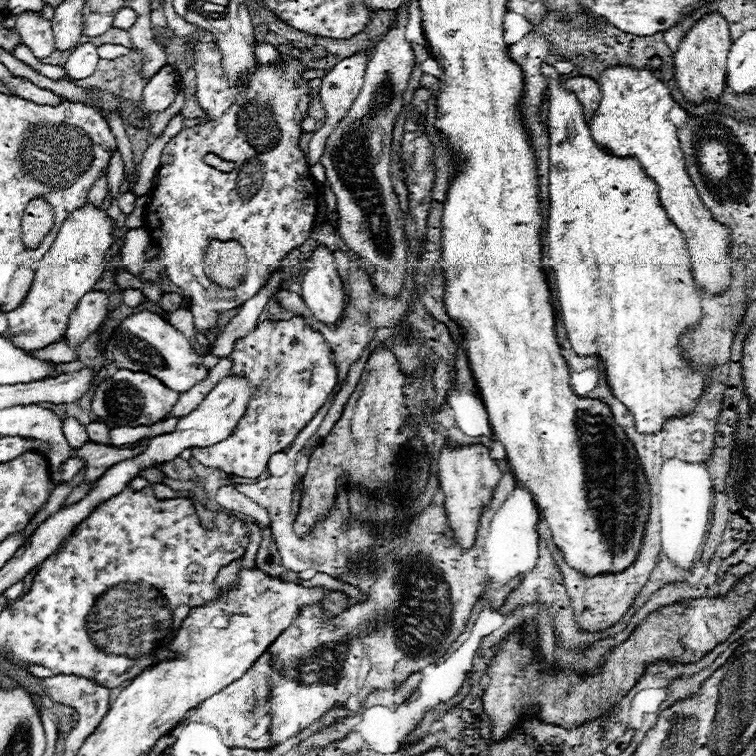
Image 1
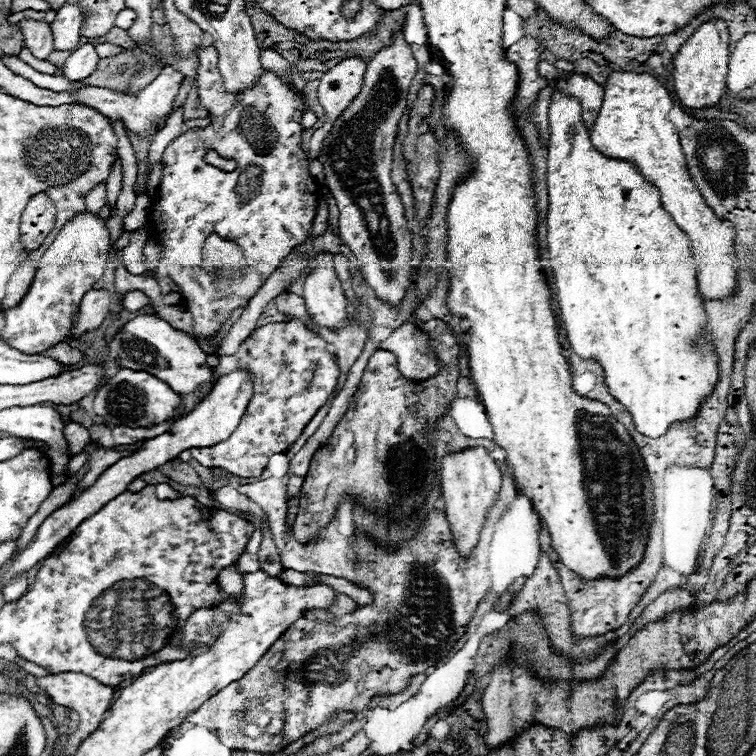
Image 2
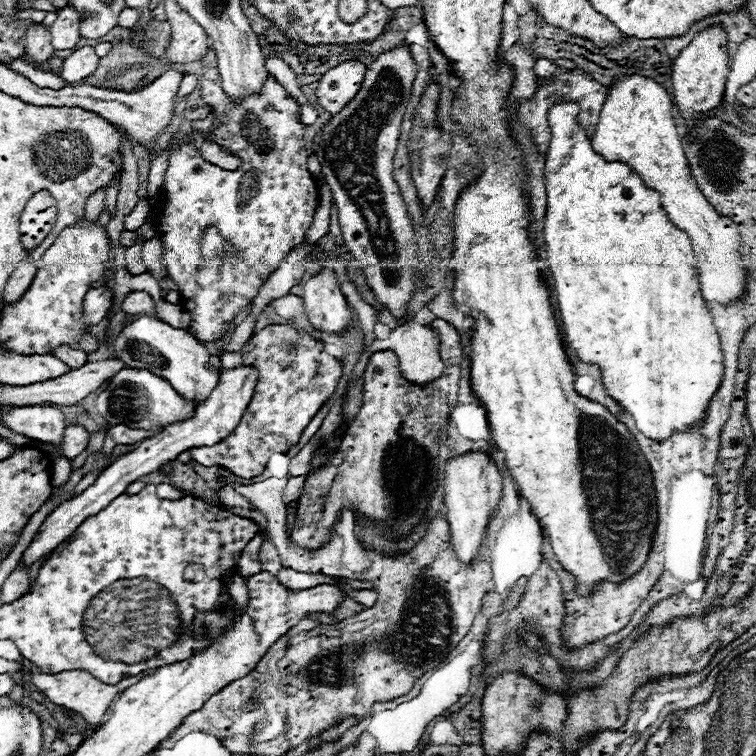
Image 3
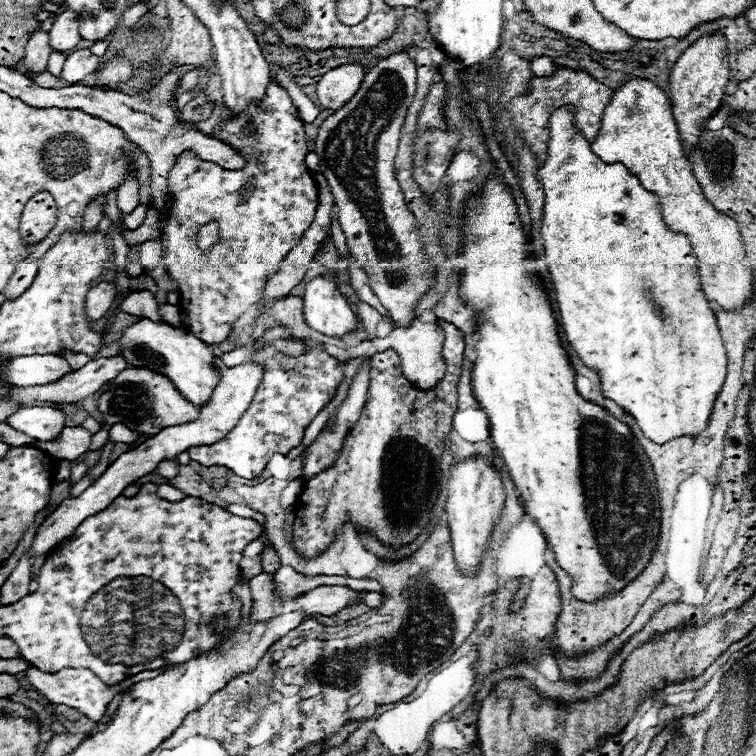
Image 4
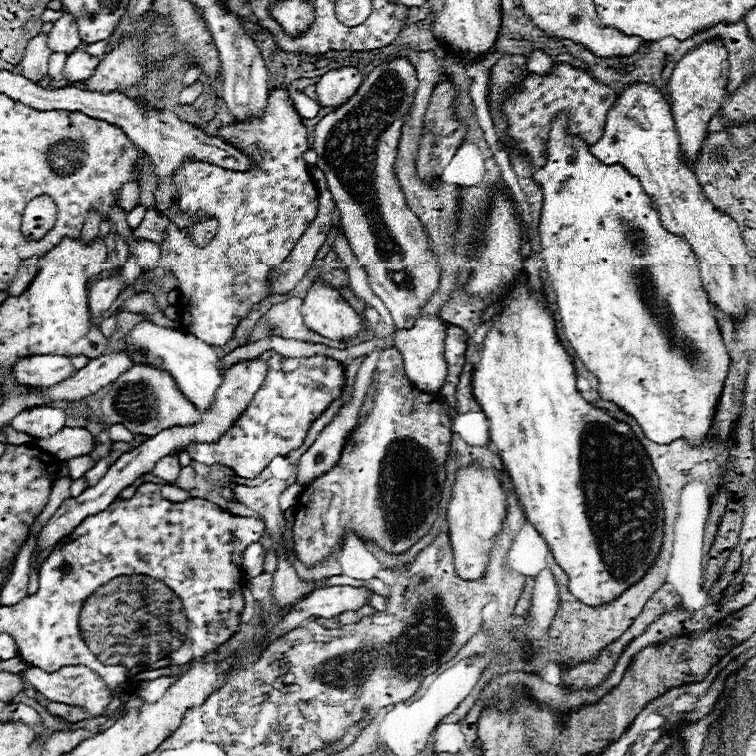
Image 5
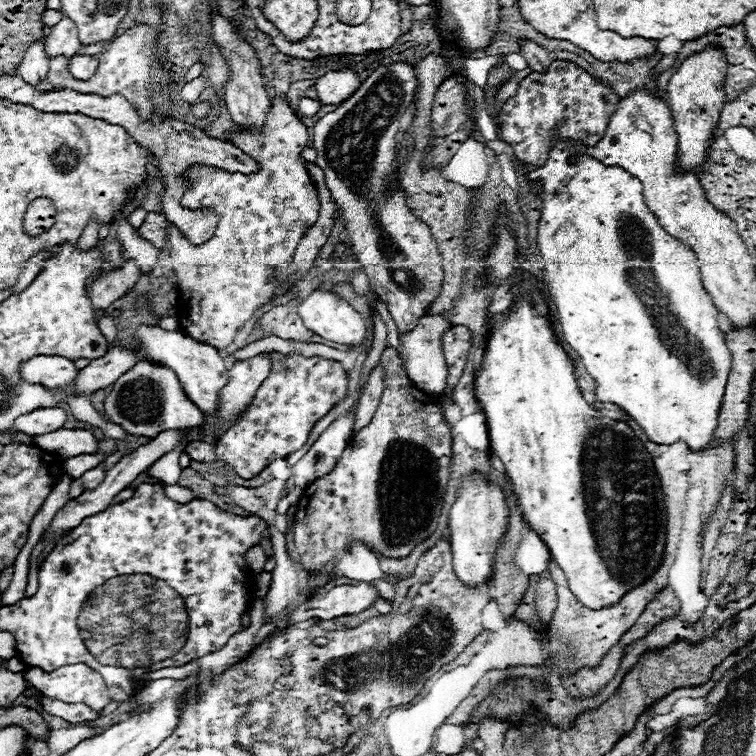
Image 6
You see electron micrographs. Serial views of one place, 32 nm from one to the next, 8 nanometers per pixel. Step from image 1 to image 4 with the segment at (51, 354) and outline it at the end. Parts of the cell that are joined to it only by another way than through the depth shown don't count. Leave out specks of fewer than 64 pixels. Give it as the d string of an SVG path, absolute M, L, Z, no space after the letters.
M64 352L62 354L66 360L68 360L68 364L72 366L72 370L80 370L84 364L88 364L88 356L84 356L84 354L72 354L72 352Z

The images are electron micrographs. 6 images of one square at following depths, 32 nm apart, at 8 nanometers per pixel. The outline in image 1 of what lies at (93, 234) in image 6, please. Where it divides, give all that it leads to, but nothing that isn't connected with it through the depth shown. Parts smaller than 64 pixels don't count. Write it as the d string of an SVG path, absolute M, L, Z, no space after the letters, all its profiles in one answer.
M106 176L100 178L100 180L94 184L94 188L90 190L86 202L88 202L88 204L94 204L94 206L102 206L104 198L106 198Z

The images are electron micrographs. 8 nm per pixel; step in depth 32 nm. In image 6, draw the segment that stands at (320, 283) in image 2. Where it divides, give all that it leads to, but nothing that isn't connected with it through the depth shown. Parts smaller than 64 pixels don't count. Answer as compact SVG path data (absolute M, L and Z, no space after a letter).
M318 288L314 290L300 306L298 306L298 314L304 322L306 328L310 328L312 332L316 332L318 336L330 340L330 342L338 342L338 344L344 344L344 346L360 346L368 340L368 334L370 334L370 328L364 320L362 314L358 314L352 306L348 306L342 298L338 298L334 292L330 290L324 290L324 288Z

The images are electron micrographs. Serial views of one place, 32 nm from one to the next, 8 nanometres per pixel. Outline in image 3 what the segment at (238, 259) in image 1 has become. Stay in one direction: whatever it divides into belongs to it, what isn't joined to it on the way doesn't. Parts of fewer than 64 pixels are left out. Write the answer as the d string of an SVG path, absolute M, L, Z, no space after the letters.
M208 226L208 228L202 232L200 248L202 248L204 256L212 258L212 256L214 256L214 252L216 252L216 250L222 250L224 246L226 246L226 248L230 248L230 246L222 240L222 236L218 234L218 228L216 228L216 226Z

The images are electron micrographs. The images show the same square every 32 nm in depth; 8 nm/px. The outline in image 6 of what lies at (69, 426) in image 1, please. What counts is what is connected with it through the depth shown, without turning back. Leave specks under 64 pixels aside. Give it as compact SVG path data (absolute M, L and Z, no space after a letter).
M56 430L54 434L36 436L34 444L56 452L60 458L72 458L78 454L94 454L98 450L98 440L88 430Z

